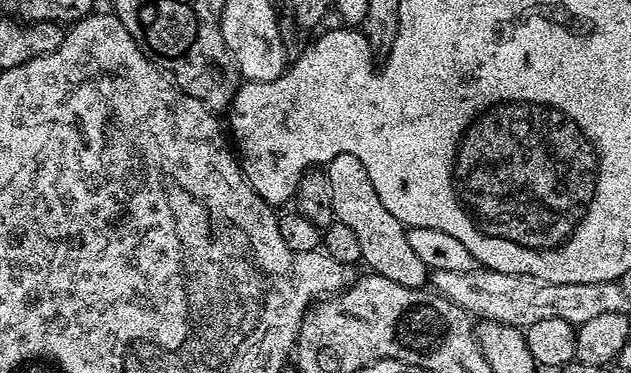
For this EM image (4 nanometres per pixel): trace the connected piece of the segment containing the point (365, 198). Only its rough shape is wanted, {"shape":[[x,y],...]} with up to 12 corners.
{"shape":[[353,153],[325,164],[333,213],[370,270],[422,288],[429,269]]}

